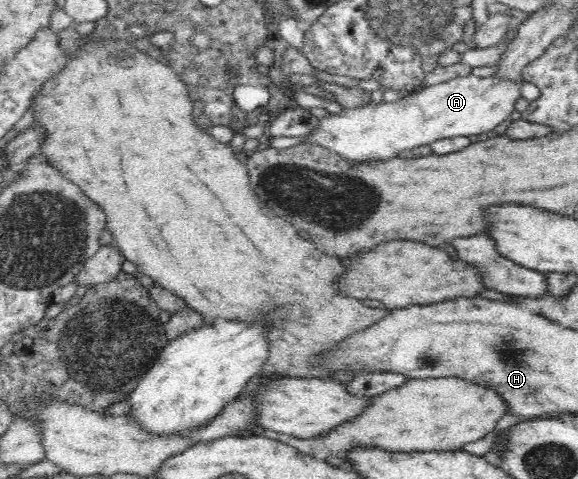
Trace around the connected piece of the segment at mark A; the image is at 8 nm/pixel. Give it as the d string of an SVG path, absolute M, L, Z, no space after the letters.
M471 74L469 76L453 78L447 82L423 88L418 93L411 93L410 95L404 96L402 99L394 100L393 102L381 101L376 104L371 100L360 107L345 107L343 111L338 114L330 114L327 117L320 118L319 125L306 135L307 140L303 138L303 143L318 144L319 146L330 150L330 152L339 154L339 156L343 156L343 158L351 158L351 160L387 160L389 158L395 158L395 156L398 156L403 150L415 148L417 146L430 145L436 140L453 137L468 137L472 134L487 133L489 130L493 130L496 126L499 126L503 120L509 118L510 114L515 110L517 99L522 97L521 91L519 91L522 83L523 81L513 82L510 78L499 78L493 75L481 78Z

